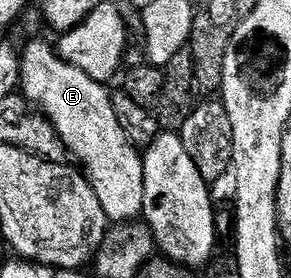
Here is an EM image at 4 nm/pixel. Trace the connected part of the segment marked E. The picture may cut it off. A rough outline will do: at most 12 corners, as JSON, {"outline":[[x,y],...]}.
{"outline":[[32,40],[19,91],[109,221],[144,210],[144,157],[103,83]]}

